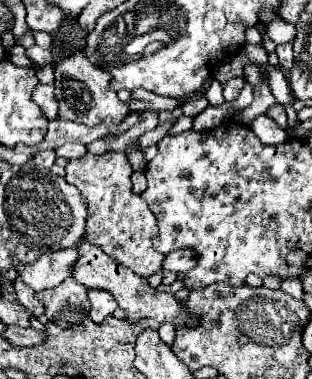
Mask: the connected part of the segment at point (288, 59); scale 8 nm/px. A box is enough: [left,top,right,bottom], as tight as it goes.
[277,42,293,72]

